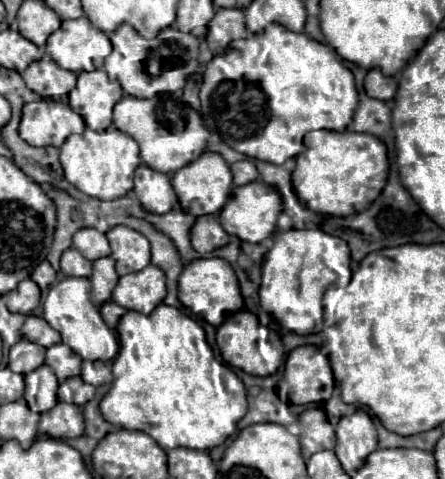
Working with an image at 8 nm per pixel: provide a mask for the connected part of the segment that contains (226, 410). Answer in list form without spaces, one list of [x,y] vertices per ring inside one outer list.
[[[160,303],[150,315],[128,311],[118,325],[120,353],[114,359],[116,379],[110,391],[100,401],[100,411],[106,421],[122,429],[136,429],[148,433],[164,451],[176,447],[212,449],[222,445],[234,431],[236,423],[246,413],[246,391],[231,367],[215,359],[206,341],[204,329],[184,315],[180,309]]]

